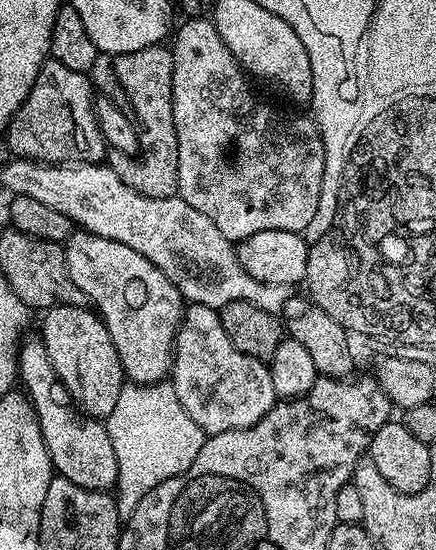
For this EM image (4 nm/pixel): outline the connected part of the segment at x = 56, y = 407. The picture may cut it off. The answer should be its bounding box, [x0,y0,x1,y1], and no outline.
[17,340,117,491]

